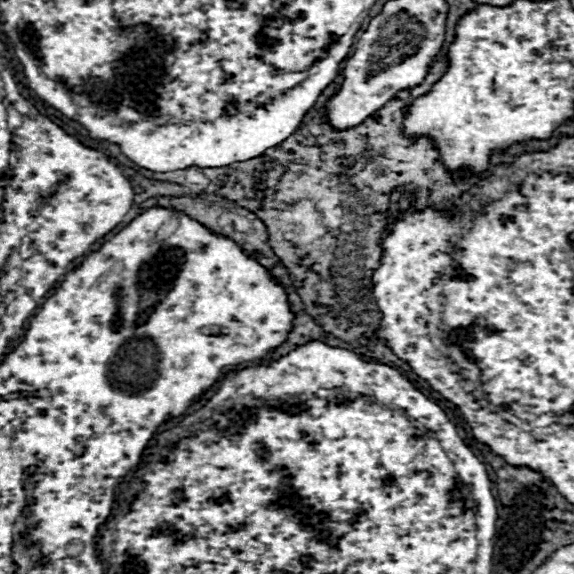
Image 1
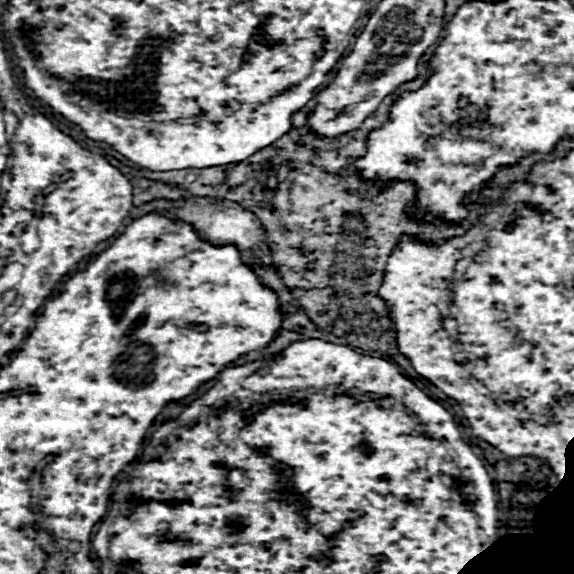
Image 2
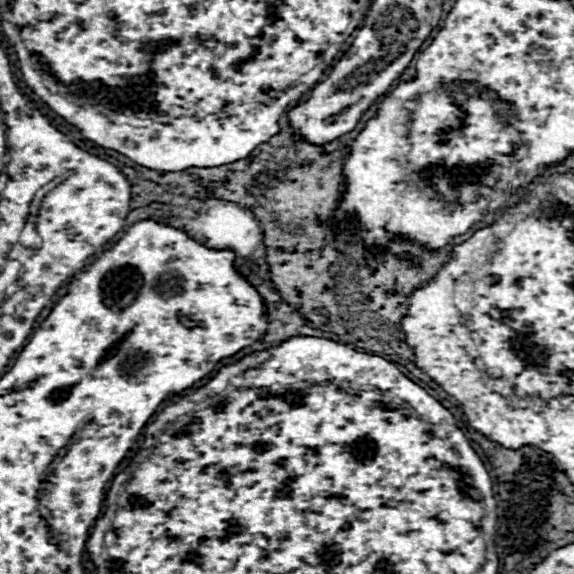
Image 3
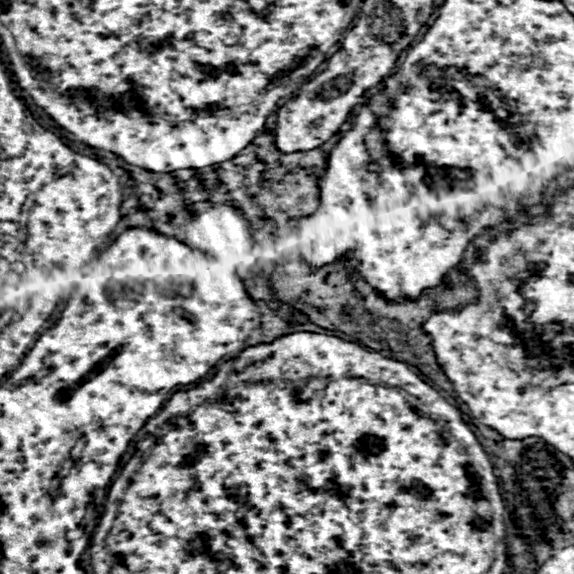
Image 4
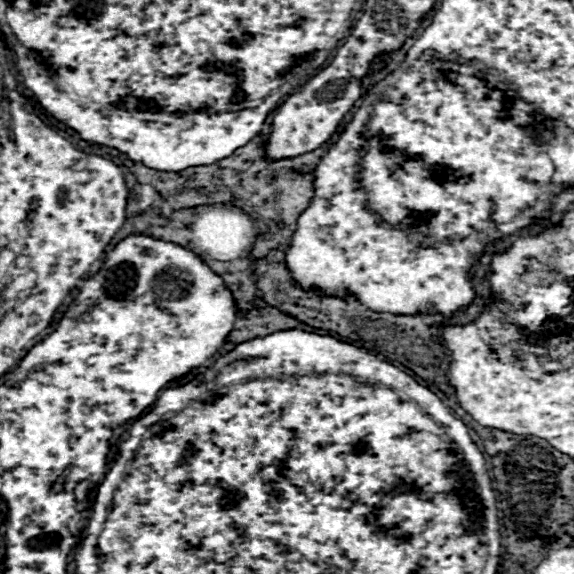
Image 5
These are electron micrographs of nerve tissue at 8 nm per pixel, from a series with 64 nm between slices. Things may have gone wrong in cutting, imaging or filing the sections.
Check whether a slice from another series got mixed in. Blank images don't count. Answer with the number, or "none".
none

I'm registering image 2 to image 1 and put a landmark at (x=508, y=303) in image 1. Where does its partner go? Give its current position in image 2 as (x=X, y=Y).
(x=508, y=303)

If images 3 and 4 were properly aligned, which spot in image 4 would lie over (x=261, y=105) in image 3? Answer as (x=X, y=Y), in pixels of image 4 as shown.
(x=255, y=106)

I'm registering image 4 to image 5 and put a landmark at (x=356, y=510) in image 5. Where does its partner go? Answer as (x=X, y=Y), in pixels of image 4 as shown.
(x=362, y=509)

